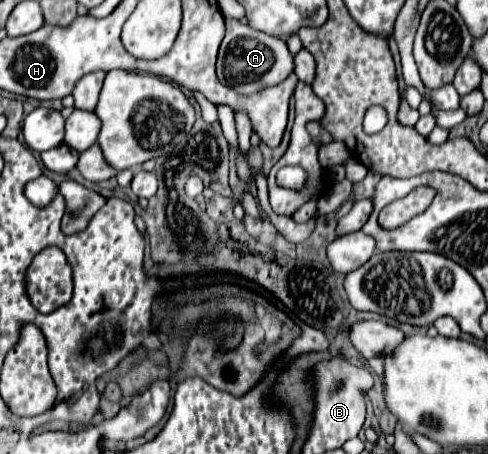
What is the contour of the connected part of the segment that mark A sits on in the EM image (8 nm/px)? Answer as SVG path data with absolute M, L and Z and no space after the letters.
M236 19L226 21L226 35L224 35L220 51L218 51L216 71L218 71L218 79L222 79L222 81L224 81L224 73L228 73L226 75L230 81L228 87L232 87L236 93L250 95L250 93L258 93L266 87L278 85L292 73L292 69L294 69L292 53L288 51L284 39L250 29L248 23L242 23Z

